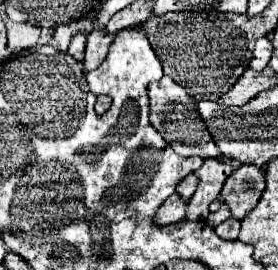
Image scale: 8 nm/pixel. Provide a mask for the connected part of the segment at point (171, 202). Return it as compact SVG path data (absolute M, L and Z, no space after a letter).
M179 194L169 196L169 198L165 200L165 204L159 208L155 222L157 222L157 224L161 224L161 226L167 226L167 224L175 224L175 222L185 220L187 204L189 204L189 200L181 198Z

